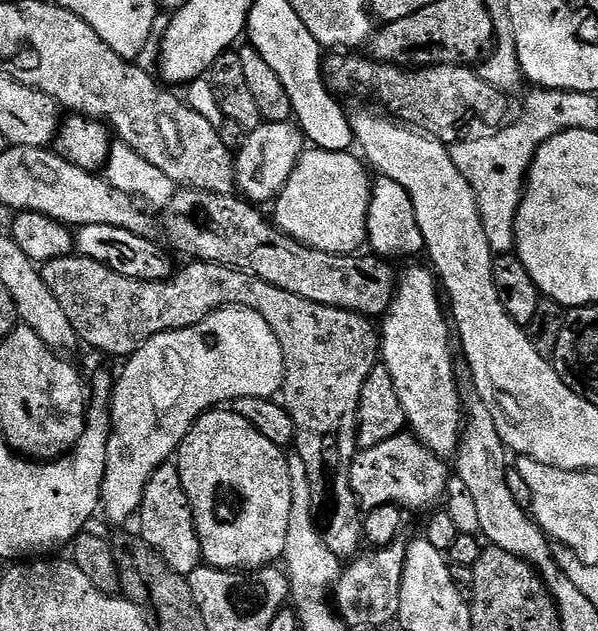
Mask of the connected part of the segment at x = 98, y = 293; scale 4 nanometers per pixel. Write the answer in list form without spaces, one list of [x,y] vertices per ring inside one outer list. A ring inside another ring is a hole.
[[[73,253],[43,264],[40,267],[40,276],[42,281],[46,281],[46,289],[54,293],[58,305],[62,305],[66,317],[70,317],[70,325],[74,325],[81,344],[85,348],[93,347],[104,355],[133,355],[143,343],[158,337],[158,333],[193,327],[224,307],[245,307],[258,312],[266,325],[274,329],[274,337],[278,337],[278,345],[282,349],[282,402],[296,426],[295,450],[306,461],[306,473],[310,477],[312,494],[312,516],[316,518],[316,527],[330,553],[337,555],[341,561],[351,560],[361,550],[364,515],[360,500],[356,498],[350,485],[350,469],[358,453],[356,425],[362,385],[366,385],[366,377],[370,377],[382,355],[382,339],[378,334],[377,324],[375,327],[372,324],[375,322],[369,316],[360,315],[356,311],[327,307],[321,303],[306,301],[306,297],[294,297],[294,293],[286,293],[286,289],[278,289],[278,285],[270,285],[248,271],[239,271],[217,263],[188,261],[185,264],[171,279],[138,281],[134,277],[122,277],[122,273],[114,273],[114,269],[98,261],[90,261],[85,255]]]

